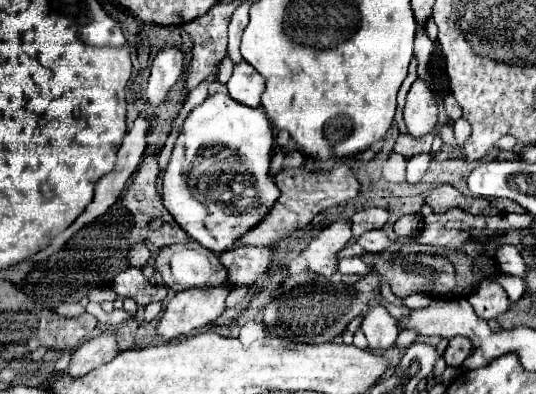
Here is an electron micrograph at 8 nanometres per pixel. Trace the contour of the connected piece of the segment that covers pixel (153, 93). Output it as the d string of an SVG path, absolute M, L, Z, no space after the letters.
M166 48L160 50L152 62L152 74L148 82L148 104L152 108L160 106L166 98L168 90L176 84L180 74L184 72L184 56L178 48Z

